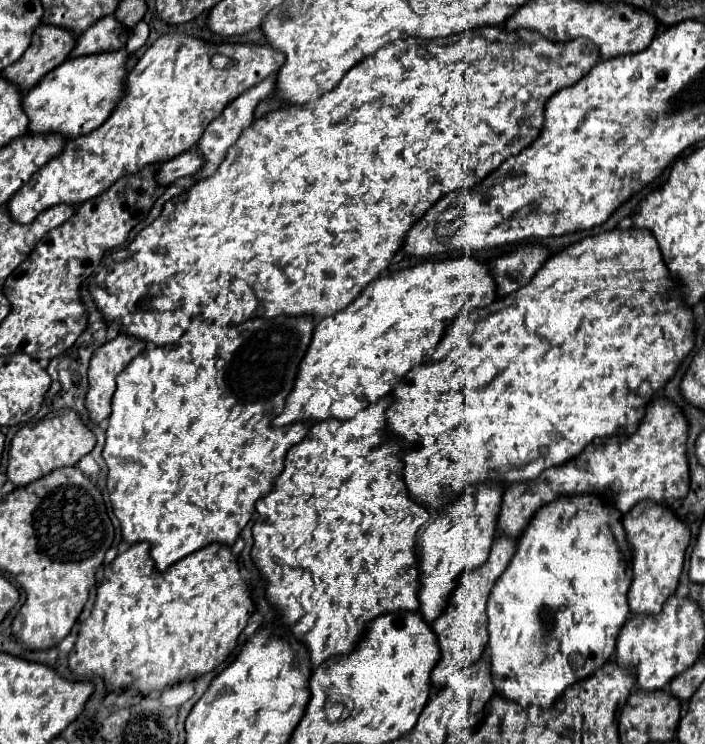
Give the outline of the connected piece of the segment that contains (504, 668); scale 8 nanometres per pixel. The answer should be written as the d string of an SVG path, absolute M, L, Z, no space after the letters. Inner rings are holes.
M594 493L558 497L536 511L488 599L488 645L494 685L500 695L520 705L552 705L568 685L588 677L612 657L616 637L630 615L626 595L632 583L632 551L628 547L622 513Z

